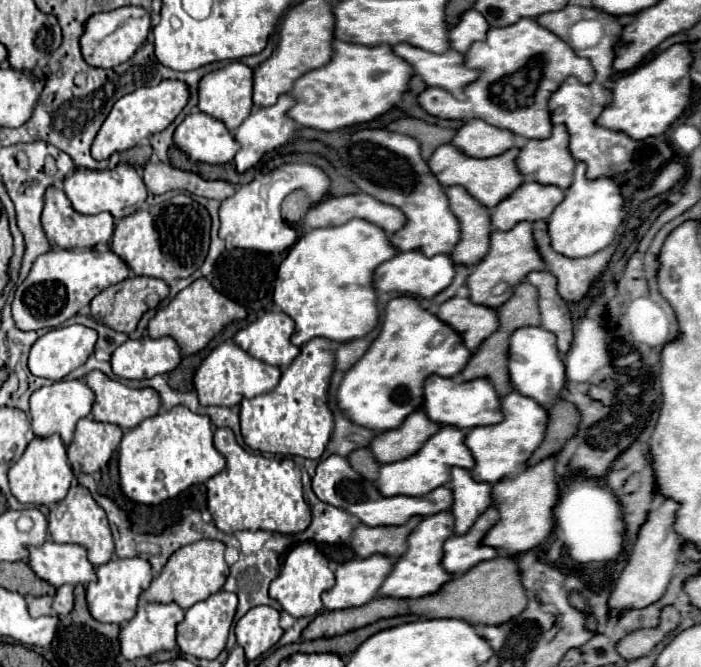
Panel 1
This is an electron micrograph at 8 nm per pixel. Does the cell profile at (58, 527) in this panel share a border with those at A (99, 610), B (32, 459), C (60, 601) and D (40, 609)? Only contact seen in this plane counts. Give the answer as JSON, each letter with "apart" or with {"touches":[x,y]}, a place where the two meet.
{"A":{"touches":[106,562]},"B":{"touches":[66,493]},"C":"apart","D":"apart"}

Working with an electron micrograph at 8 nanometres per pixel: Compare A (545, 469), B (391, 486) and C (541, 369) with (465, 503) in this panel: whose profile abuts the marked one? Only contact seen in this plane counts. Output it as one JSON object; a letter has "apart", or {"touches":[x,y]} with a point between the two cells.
{"A":{"touches":[491,494]},"B":{"touches":[458,467]},"C":"apart"}

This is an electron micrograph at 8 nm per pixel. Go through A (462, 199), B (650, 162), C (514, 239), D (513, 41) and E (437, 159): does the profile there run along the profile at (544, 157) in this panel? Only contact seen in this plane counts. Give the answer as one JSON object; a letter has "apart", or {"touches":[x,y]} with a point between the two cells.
{"A":"apart","B":{"touches":[568,139]},"C":"apart","D":{"touches":[541,138]},"E":{"touches":[515,165]}}

